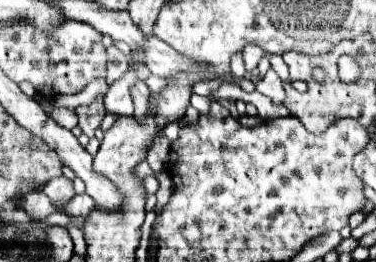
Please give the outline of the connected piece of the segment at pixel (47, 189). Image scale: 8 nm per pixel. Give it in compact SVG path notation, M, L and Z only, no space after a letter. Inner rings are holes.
M57 177L53 181L49 181L45 187L43 187L43 193L53 201L53 205L61 207L65 201L69 201L75 191L73 191L73 181L65 179L65 177Z

